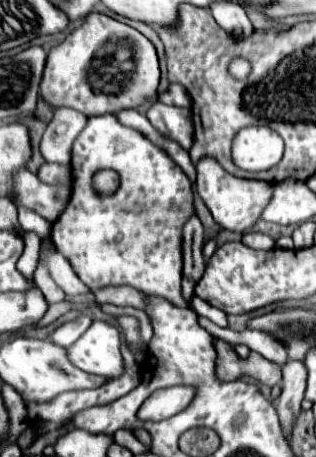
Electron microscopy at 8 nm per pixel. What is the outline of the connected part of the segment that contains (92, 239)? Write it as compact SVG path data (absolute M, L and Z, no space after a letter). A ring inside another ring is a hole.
M97 115L87 121L85 129L73 143L71 165L71 201L61 213L59 221L53 223L51 237L55 239L57 249L67 257L79 279L91 291L103 287L129 285L133 289L139 289L141 293L155 293L155 297L167 297L167 301L171 301L173 305L189 307L189 303L181 295L183 221L195 215L193 189L191 181L187 181L187 175L171 161L171 157L167 157L165 151L155 147L141 133L135 133L135 129L123 127L115 119L115 115ZM99 167L113 167L121 177L121 185L113 197L97 197L97 193L91 187L91 177Z

